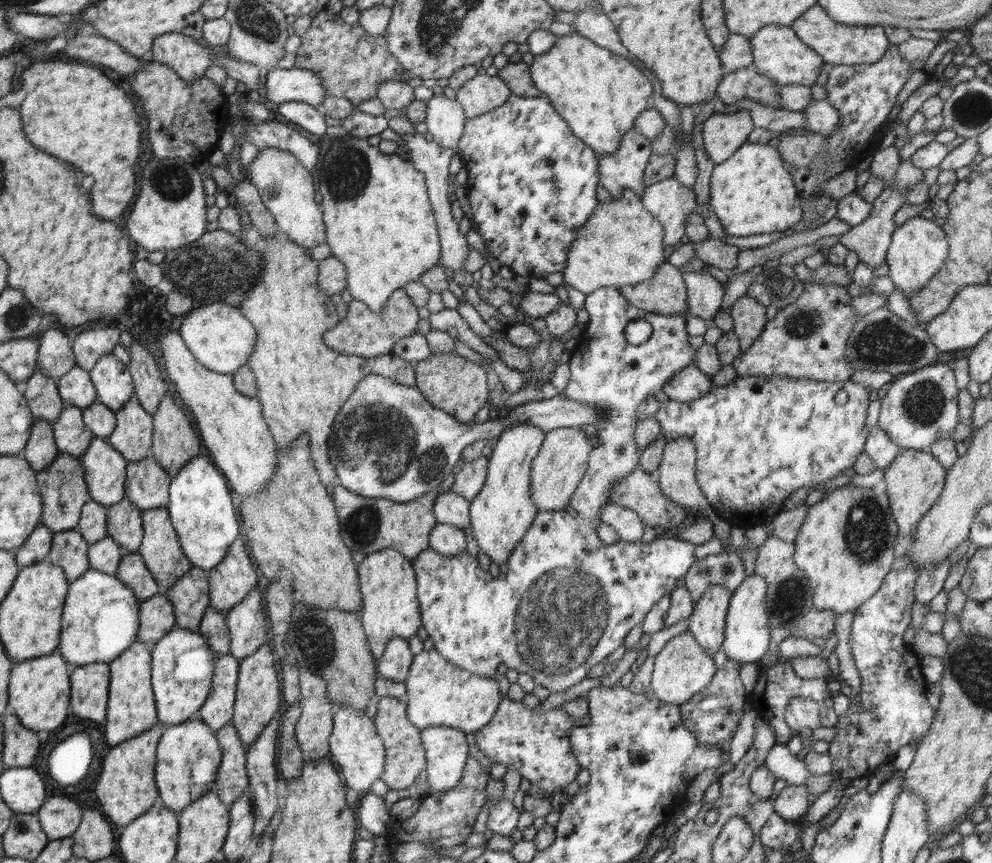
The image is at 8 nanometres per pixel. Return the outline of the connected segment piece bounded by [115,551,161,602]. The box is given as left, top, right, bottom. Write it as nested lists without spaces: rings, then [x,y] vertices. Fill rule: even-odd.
[[[138,551],[124,552],[115,576],[132,590],[138,601],[146,601],[148,598],[161,591],[148,571],[144,557]]]

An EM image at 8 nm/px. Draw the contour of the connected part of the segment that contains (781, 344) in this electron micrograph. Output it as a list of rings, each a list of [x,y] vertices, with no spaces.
[[[805,282],[800,296],[778,310],[751,344],[752,348],[736,356],[731,363],[738,376],[779,376],[829,383],[850,379],[853,370],[844,360],[844,349],[850,331],[861,318],[851,305],[853,297],[846,290],[843,285]]]

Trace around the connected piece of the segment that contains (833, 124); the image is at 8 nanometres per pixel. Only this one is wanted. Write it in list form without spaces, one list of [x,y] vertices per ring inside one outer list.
[[[826,100],[810,102],[801,112],[806,117],[805,128],[814,133],[829,137],[842,128],[840,113]]]

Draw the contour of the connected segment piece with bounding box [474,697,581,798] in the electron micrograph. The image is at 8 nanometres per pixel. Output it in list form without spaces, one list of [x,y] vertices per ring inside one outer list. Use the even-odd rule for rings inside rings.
[[[507,697],[498,705],[492,720],[474,732],[476,744],[485,756],[494,763],[515,768],[532,785],[538,785],[551,798],[570,784],[578,776],[581,766],[570,748],[568,733],[578,722],[566,713],[544,713],[540,706],[528,709],[523,702],[515,702]]]

